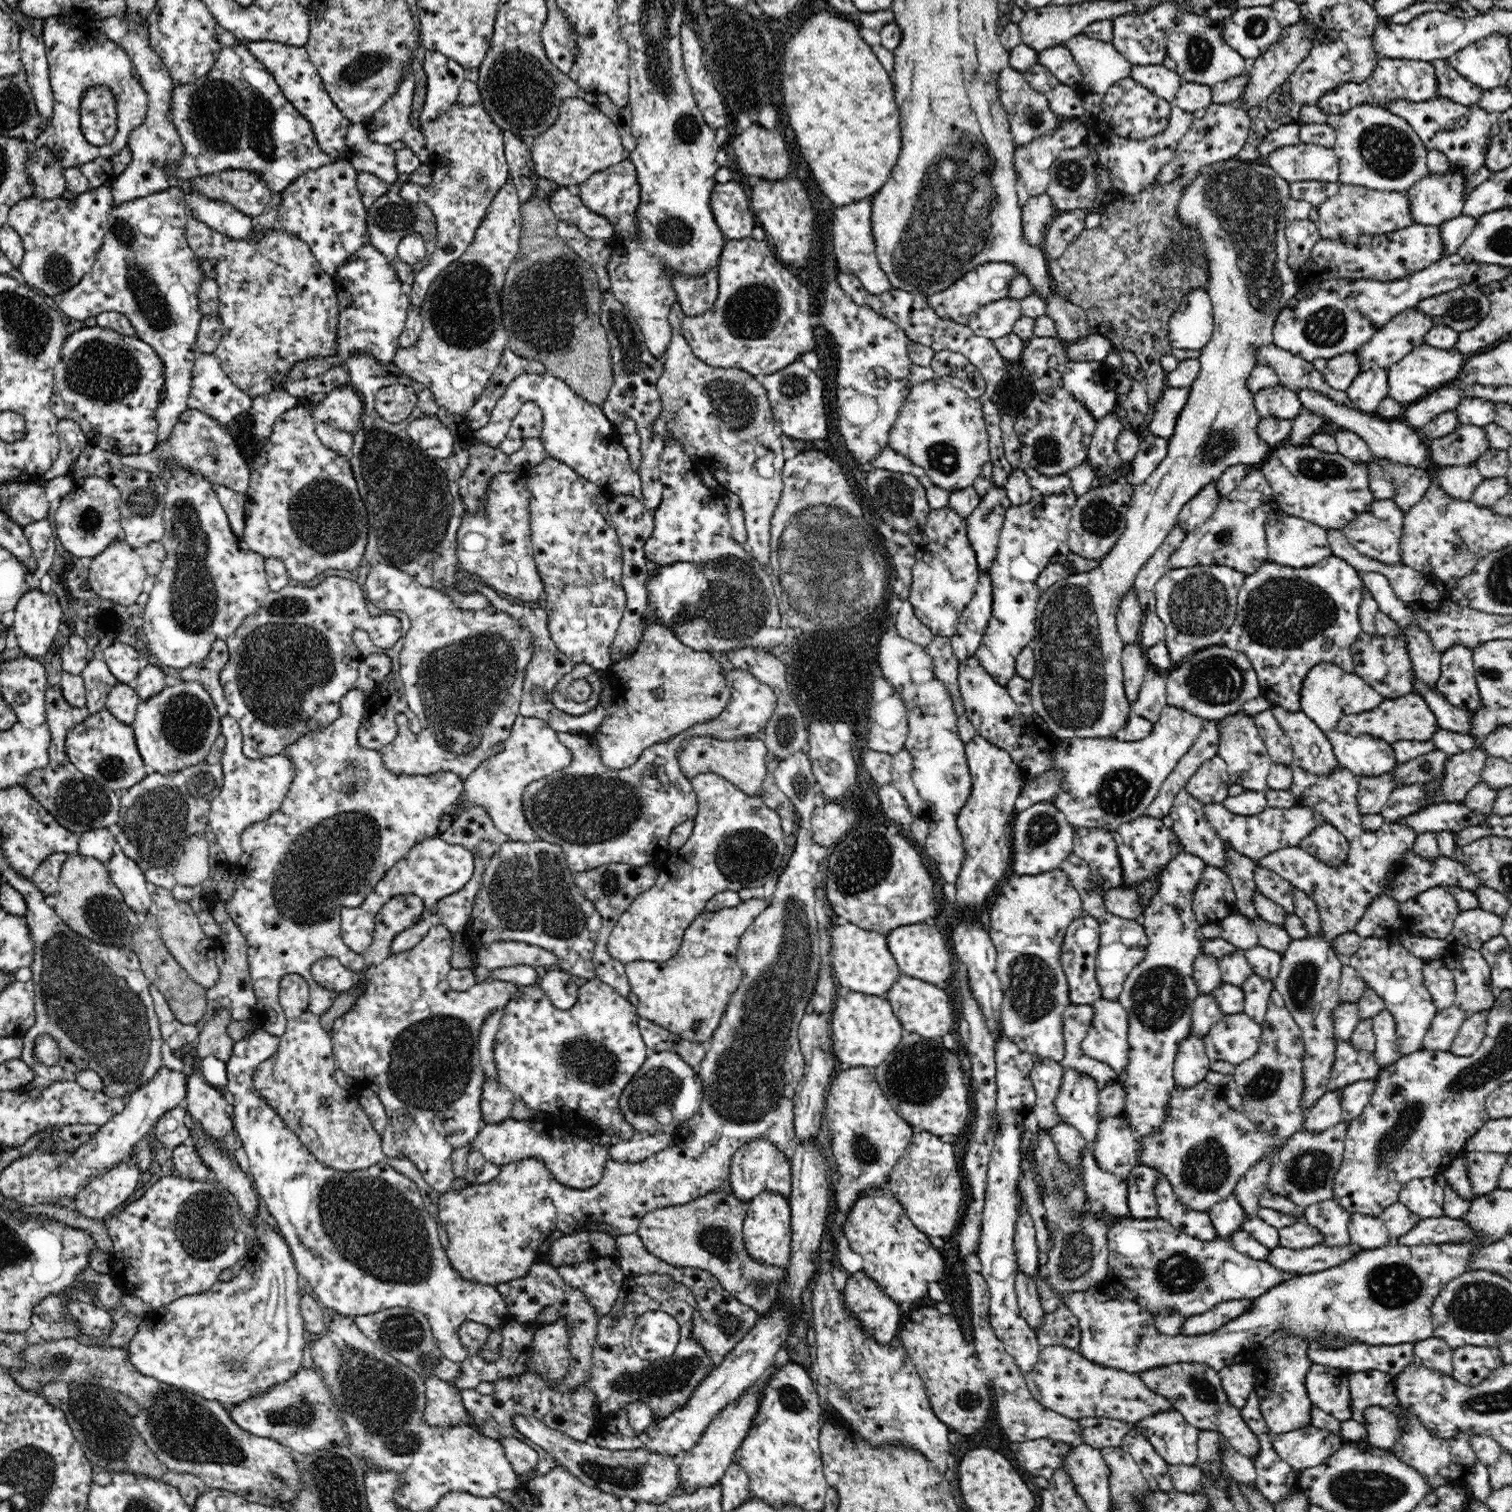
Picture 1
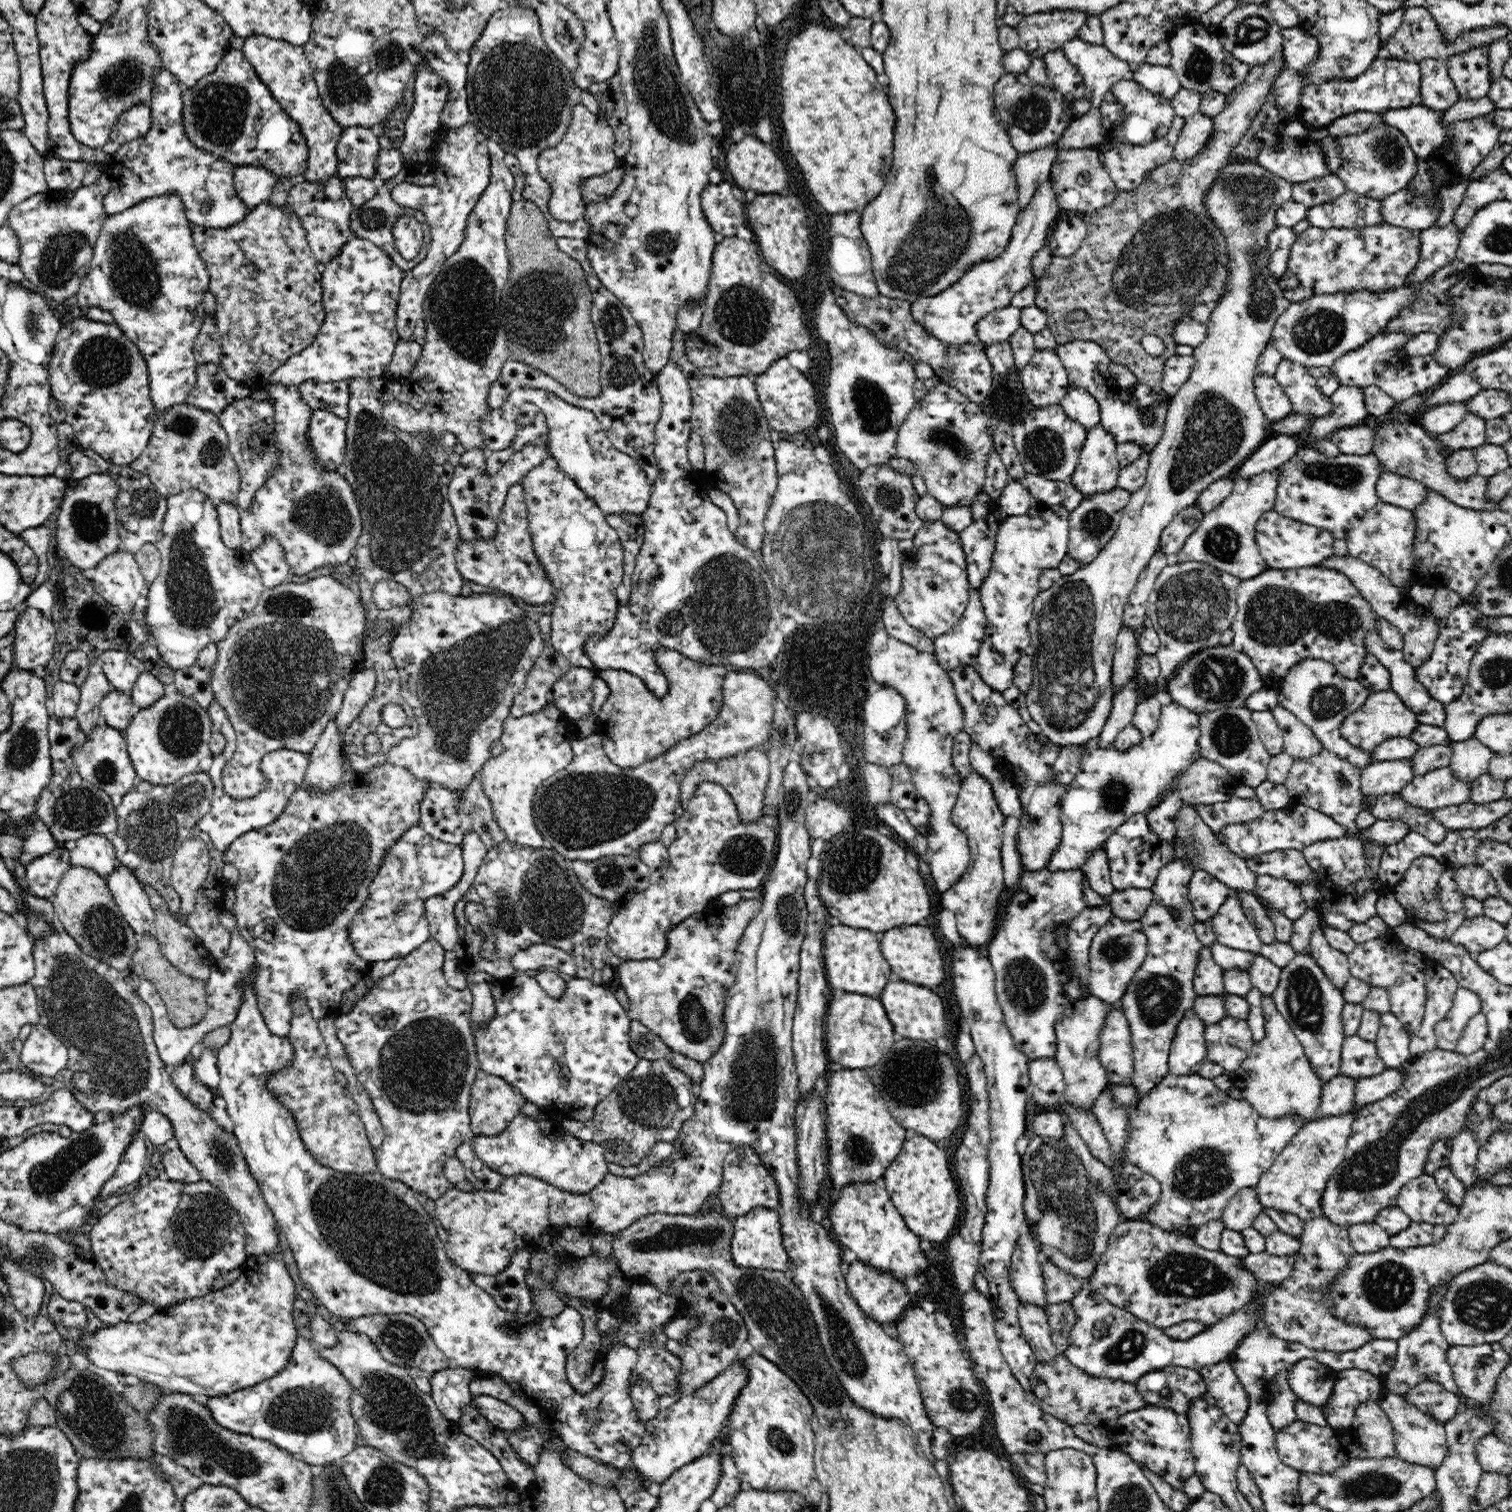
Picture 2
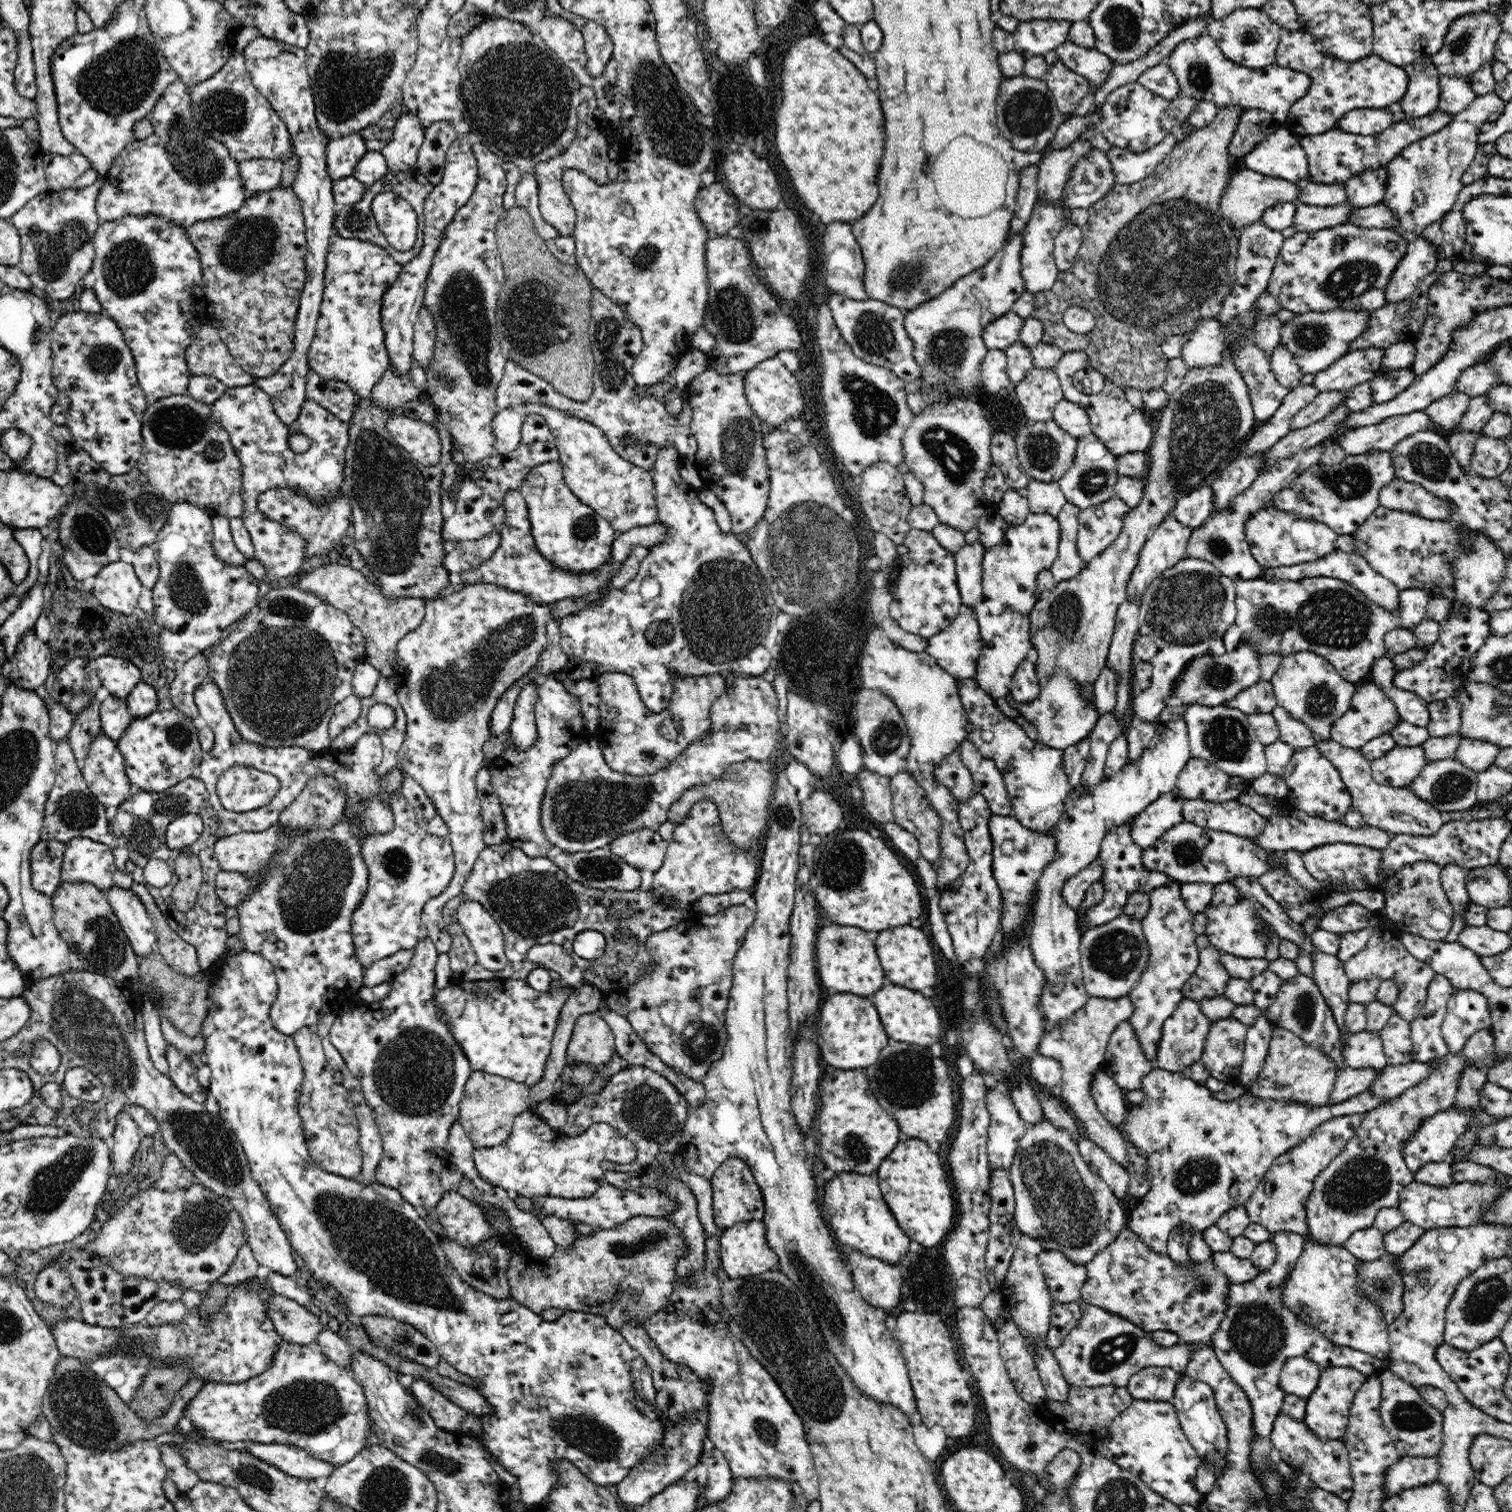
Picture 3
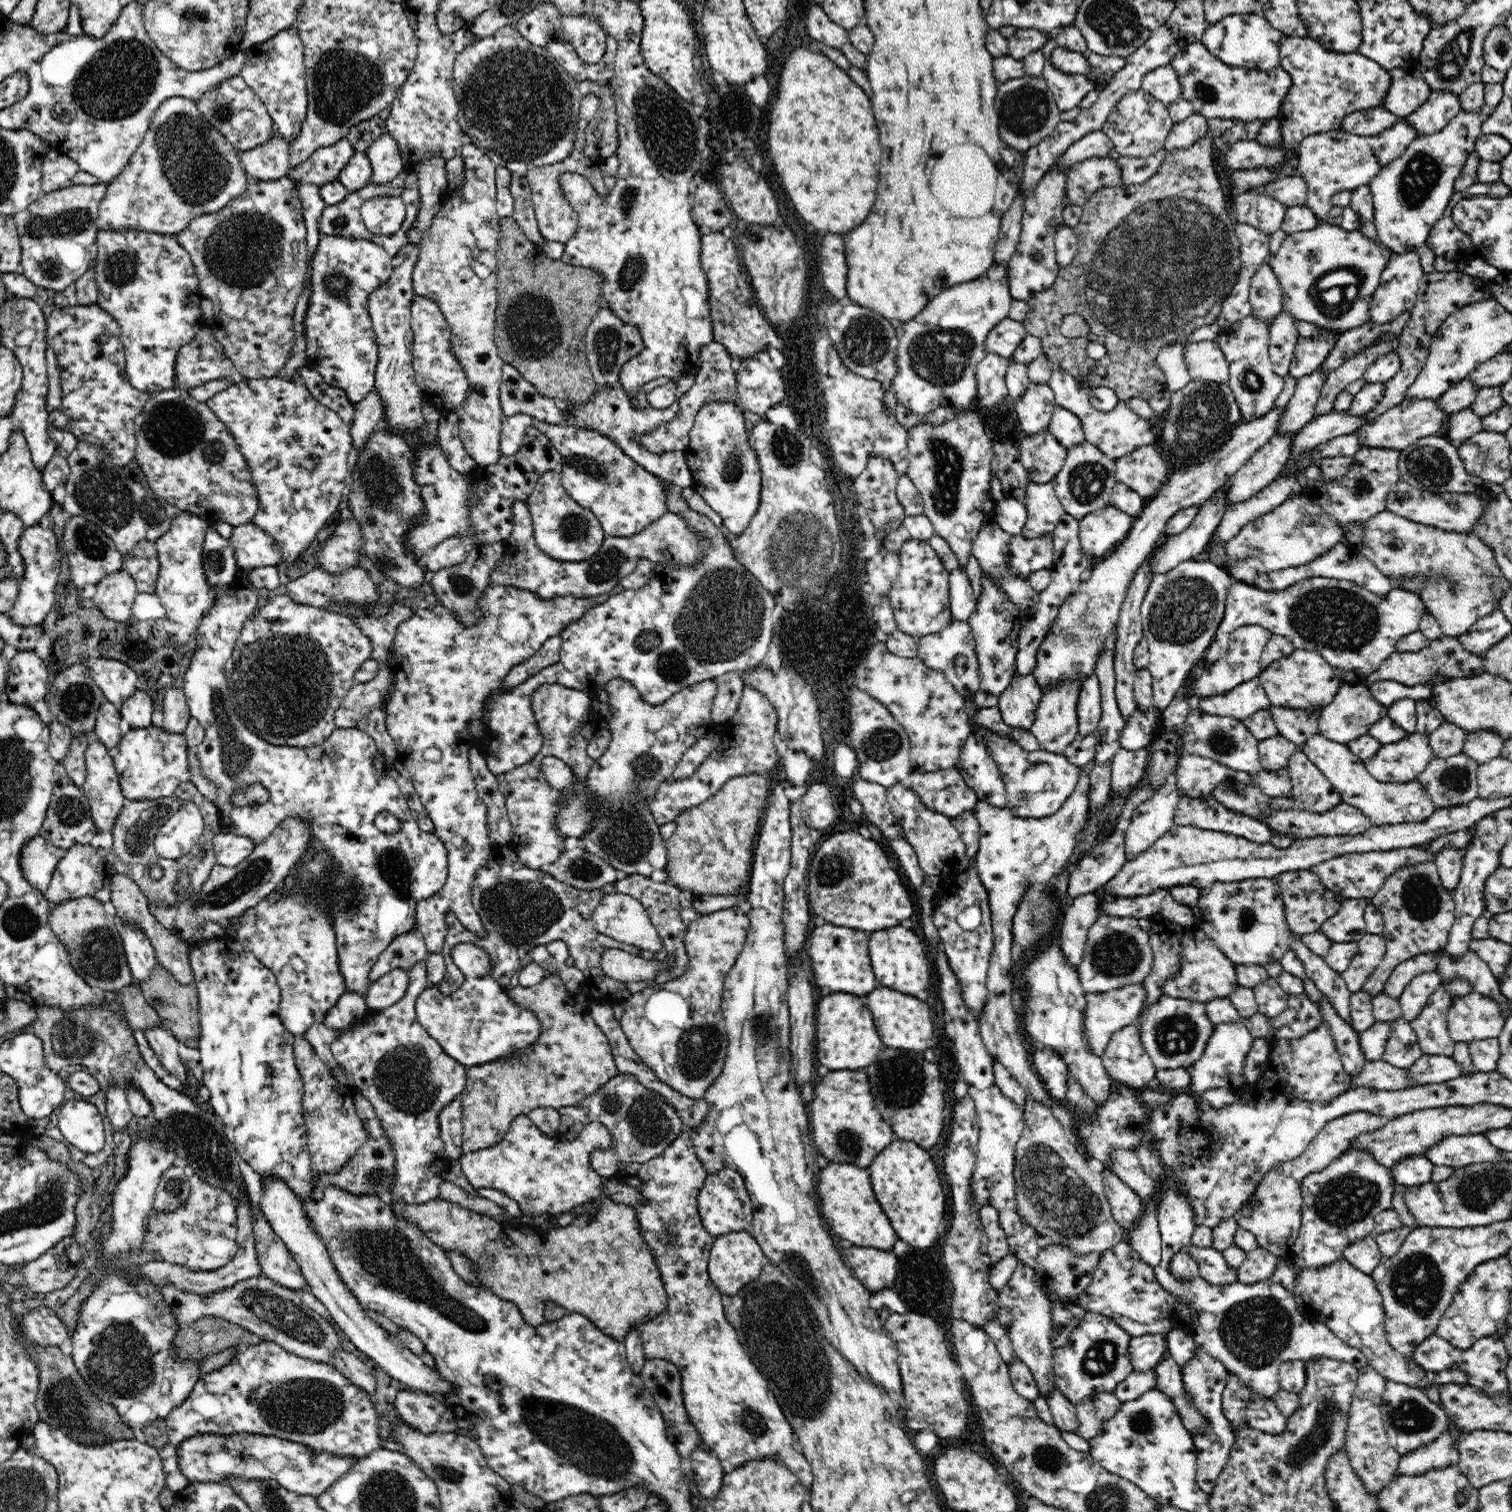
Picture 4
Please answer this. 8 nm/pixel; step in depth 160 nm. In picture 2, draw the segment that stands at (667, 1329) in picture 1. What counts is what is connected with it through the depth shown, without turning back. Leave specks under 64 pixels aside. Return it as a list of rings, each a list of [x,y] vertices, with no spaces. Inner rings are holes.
[[[255,962],[254,970],[249,972],[245,983],[241,990],[243,990],[239,1011],[237,1012],[236,1018],[229,1024],[231,1036],[228,1043],[225,1046],[220,1047],[217,1050],[217,1067],[219,1070],[219,1085],[215,1092],[217,1095],[221,1095],[222,1098],[227,1102],[227,1112],[234,1122],[233,1133],[238,1139],[238,1146],[241,1148],[242,1154],[248,1163],[250,1172],[256,1178],[262,1196],[267,1202],[268,1207],[272,1211],[278,1229],[281,1231],[286,1240],[288,1246],[294,1254],[294,1259],[300,1270],[300,1279],[303,1281],[303,1285],[306,1289],[310,1289],[314,1296],[320,1300],[332,1315],[338,1319],[347,1319],[352,1321],[364,1316],[373,1315],[410,1315],[420,1320],[425,1324],[428,1329],[430,1336],[433,1337],[433,1341],[437,1344],[437,1347],[446,1355],[446,1358],[452,1364],[452,1367],[460,1368],[479,1368],[484,1370],[486,1375],[498,1375],[504,1382],[514,1390],[520,1398],[524,1398],[528,1404],[534,1404],[536,1408],[539,1408],[540,1416],[542,1418],[542,1426],[548,1429],[548,1432],[552,1435],[559,1436],[567,1448],[577,1450],[584,1456],[589,1456],[598,1462],[603,1462],[608,1466],[615,1466],[619,1470],[626,1470],[633,1466],[631,1458],[633,1450],[640,1444],[642,1436],[646,1430],[646,1421],[640,1420],[640,1417],[636,1415],[636,1407],[634,1407],[634,1401],[630,1396],[631,1389],[631,1375],[636,1363],[637,1363],[637,1352],[636,1349],[630,1348],[622,1343],[616,1343],[609,1348],[609,1351],[605,1354],[604,1359],[604,1378],[602,1382],[592,1389],[589,1393],[578,1393],[578,1390],[574,1390],[566,1377],[565,1364],[566,1356],[570,1354],[579,1344],[582,1342],[582,1336],[584,1334],[584,1320],[582,1314],[577,1312],[574,1308],[566,1307],[561,1314],[558,1314],[554,1318],[543,1318],[535,1309],[530,1310],[529,1314],[514,1314],[506,1310],[500,1309],[498,1304],[493,1299],[491,1294],[485,1292],[484,1289],[478,1287],[470,1279],[470,1274],[464,1271],[460,1266],[457,1266],[447,1255],[440,1241],[438,1241],[437,1228],[432,1222],[430,1215],[426,1212],[426,1209],[419,1203],[419,1200],[415,1197],[414,1192],[410,1187],[406,1186],[399,1180],[390,1180],[378,1170],[374,1172],[368,1172],[366,1174],[346,1174],[332,1170],[322,1164],[316,1162],[316,1159],[307,1150],[306,1145],[301,1139],[298,1125],[293,1119],[292,1113],[274,1097],[274,1093],[266,1087],[266,1078],[274,1072],[278,1072],[282,1068],[288,1068],[294,1060],[294,1046],[287,1037],[276,1036],[266,1026],[264,1017],[258,1009],[258,997],[256,997],[256,991],[254,991],[254,978],[256,978]]]

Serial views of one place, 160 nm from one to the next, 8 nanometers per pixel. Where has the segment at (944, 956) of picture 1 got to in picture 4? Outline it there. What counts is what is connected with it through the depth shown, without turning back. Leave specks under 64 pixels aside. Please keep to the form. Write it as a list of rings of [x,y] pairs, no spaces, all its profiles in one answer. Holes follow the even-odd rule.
[[[896,926],[888,930],[874,931],[871,934],[869,955],[872,958],[872,968],[879,986],[915,997],[929,988],[930,978],[932,978],[932,960],[928,956],[926,943],[920,940],[912,928]]]

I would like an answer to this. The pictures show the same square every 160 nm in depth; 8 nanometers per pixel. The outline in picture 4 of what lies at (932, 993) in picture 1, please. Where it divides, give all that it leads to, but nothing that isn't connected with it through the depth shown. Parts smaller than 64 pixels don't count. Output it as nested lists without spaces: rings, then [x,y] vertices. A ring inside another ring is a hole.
[[[877,986],[872,992],[867,994],[868,996],[868,1008],[870,1008],[870,1012],[872,1012],[872,1016],[874,1016],[874,1024],[876,1024],[876,1030],[878,1030],[878,1036],[882,1038],[883,1046],[886,1048],[903,1048],[904,1050],[914,1050],[916,1052],[921,1052],[928,1050],[928,1048],[935,1048],[938,1044],[936,1044],[936,1040],[934,1040],[934,1024],[932,1023],[932,1018],[930,1018],[930,1008],[926,1001],[921,1001],[918,997],[910,996],[908,994],[904,994],[903,992],[894,992],[894,990],[890,990],[888,987]]]

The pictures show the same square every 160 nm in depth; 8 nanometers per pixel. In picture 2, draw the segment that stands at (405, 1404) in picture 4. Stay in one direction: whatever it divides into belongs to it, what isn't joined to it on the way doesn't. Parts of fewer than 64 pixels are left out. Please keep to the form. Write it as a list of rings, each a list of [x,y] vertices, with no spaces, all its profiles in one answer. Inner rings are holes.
[[[451,1367],[442,1370],[442,1372],[436,1372],[429,1375],[430,1388],[429,1395],[434,1399],[437,1409],[441,1412],[441,1415],[448,1420],[459,1422],[463,1415],[463,1412],[470,1409],[471,1396],[469,1390],[470,1382],[476,1377],[482,1377],[486,1375],[484,1370],[479,1368],[460,1368]]]

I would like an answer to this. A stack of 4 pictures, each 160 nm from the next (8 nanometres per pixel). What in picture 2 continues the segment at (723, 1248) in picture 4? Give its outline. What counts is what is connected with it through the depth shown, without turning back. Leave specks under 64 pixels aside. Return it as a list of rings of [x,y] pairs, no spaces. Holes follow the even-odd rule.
[[[752,1208],[750,1212],[738,1216],[731,1241],[732,1259],[736,1267],[785,1272],[789,1259],[784,1249],[780,1225],[778,1209]]]

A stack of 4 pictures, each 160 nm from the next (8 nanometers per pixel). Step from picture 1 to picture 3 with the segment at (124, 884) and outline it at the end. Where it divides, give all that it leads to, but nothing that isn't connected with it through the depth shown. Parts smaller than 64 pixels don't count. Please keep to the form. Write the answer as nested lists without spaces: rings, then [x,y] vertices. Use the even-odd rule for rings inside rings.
[[[116,887],[104,892],[138,959],[156,949],[157,934],[146,907],[129,888]]]

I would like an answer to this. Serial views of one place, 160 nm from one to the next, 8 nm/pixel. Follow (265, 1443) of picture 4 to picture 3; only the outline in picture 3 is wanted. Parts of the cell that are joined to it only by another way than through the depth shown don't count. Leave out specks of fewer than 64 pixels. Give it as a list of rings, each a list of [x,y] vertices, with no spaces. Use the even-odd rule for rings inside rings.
[[[252,1441],[248,1446],[244,1446],[243,1450],[247,1450],[254,1458],[263,1460],[298,1480],[315,1481],[322,1476],[328,1478],[337,1467],[328,1461],[310,1456],[308,1452],[296,1445],[264,1444]]]

